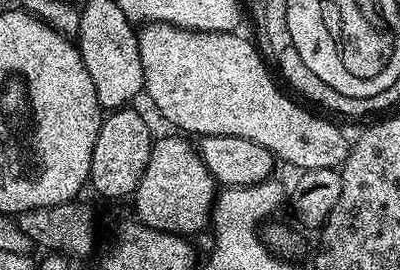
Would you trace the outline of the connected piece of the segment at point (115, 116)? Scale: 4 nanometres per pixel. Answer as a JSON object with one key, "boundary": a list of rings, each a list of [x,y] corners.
{"boundary":[[[123,108],[109,111],[102,119],[102,127],[96,136],[96,148],[92,148],[92,168],[90,169],[89,185],[102,198],[126,198],[133,195],[144,176],[144,168],[148,168],[150,149],[155,144],[155,139],[150,138],[150,126],[146,118],[135,108]]]}

